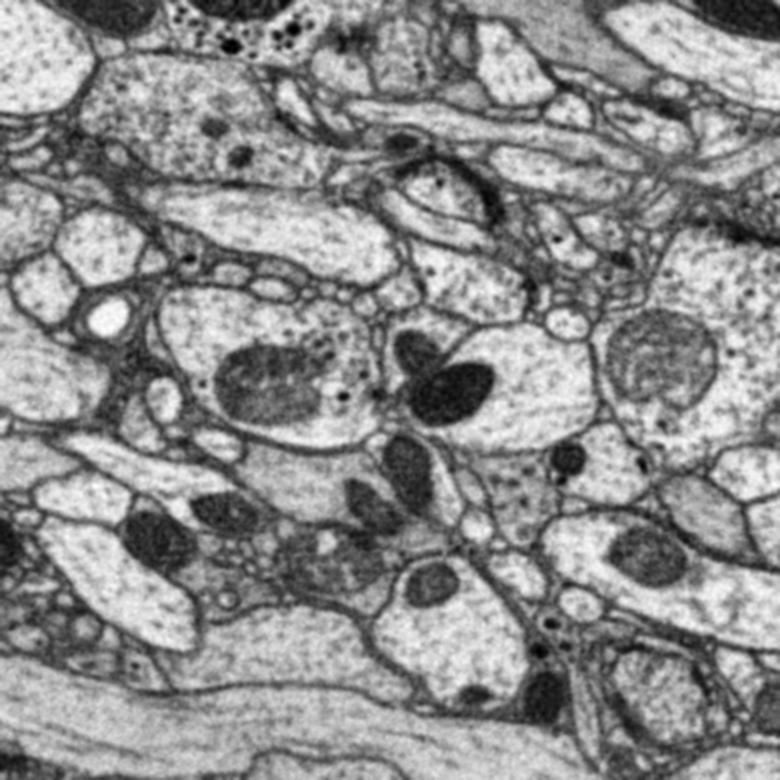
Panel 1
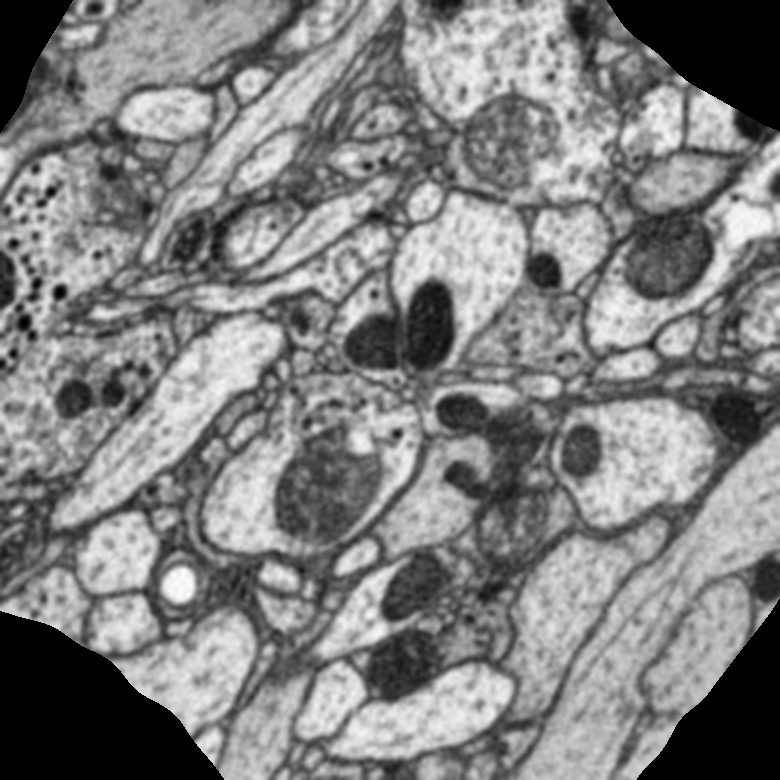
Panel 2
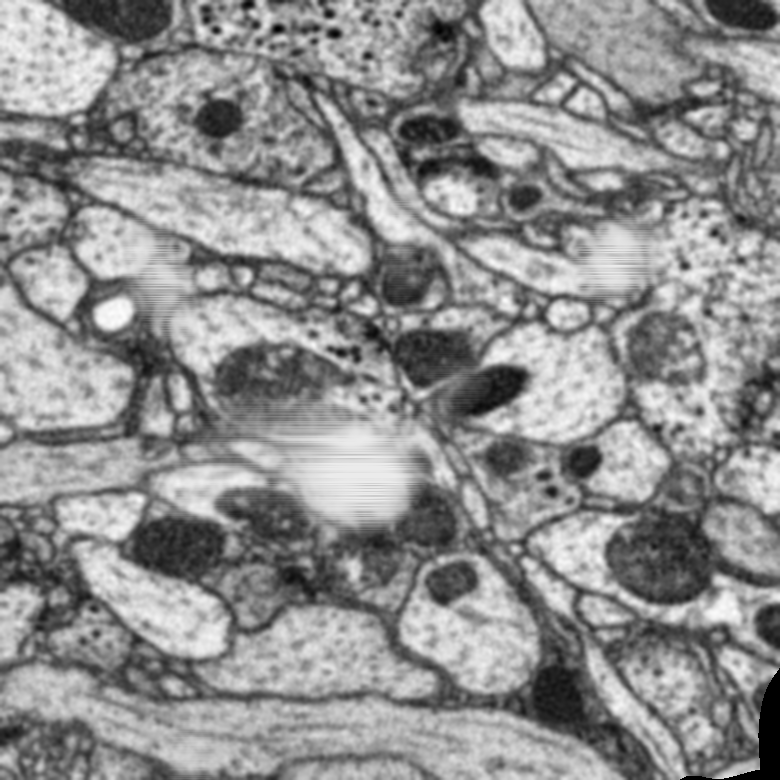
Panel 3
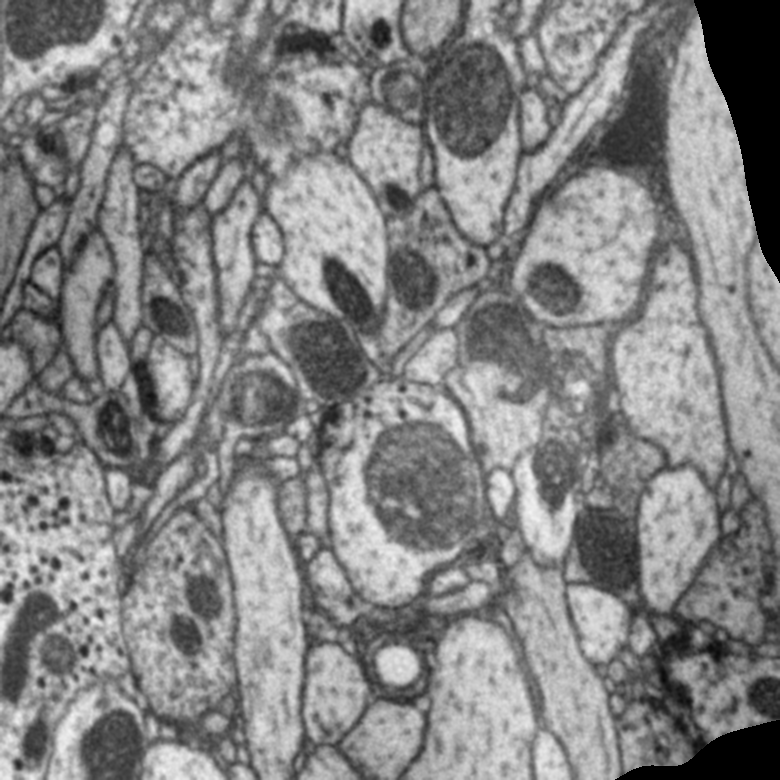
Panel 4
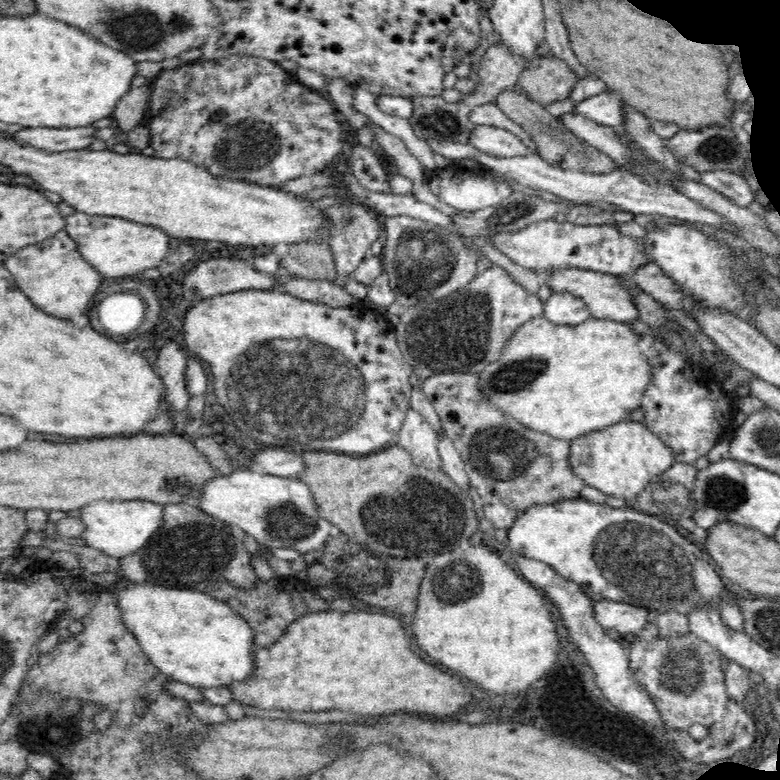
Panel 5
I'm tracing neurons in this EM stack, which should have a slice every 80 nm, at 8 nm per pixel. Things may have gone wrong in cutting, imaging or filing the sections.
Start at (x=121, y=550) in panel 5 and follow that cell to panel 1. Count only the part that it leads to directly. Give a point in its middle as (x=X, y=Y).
(x=87, y=496)

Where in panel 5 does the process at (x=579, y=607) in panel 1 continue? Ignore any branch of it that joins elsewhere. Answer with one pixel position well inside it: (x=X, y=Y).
(x=619, y=616)

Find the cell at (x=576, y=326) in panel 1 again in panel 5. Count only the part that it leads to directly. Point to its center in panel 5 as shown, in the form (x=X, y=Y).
(x=563, y=308)

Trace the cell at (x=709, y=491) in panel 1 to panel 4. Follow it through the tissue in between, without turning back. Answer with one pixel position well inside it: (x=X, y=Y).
(x=433, y=7)

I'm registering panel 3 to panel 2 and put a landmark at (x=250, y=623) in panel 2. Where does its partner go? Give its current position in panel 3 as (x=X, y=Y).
(x=115, y=398)

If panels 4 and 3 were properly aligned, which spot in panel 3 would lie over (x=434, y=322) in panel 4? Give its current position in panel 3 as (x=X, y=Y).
(x=461, y=465)

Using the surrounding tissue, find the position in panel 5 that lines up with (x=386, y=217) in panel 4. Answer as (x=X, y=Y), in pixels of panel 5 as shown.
(x=560, y=443)

